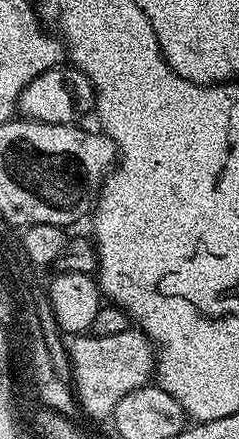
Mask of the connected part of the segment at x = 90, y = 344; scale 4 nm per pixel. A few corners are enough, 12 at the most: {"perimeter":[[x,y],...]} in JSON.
{"perimeter":[[134,328],[66,342],[74,399],[95,421],[148,384],[155,347]]}

